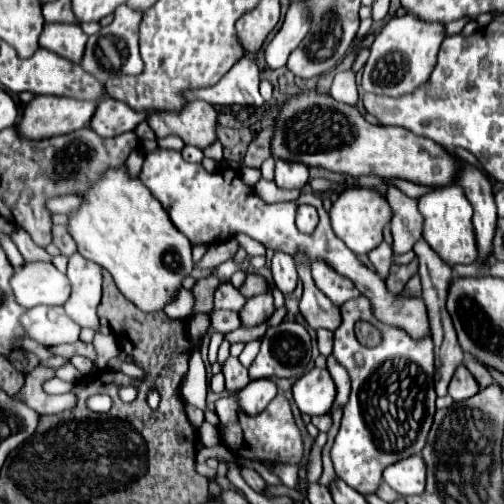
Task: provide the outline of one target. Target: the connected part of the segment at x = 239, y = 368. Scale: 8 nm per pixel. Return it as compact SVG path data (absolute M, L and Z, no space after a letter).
M230 356L224 366L222 366L222 374L226 378L226 390L230 392L238 392L242 386L246 386L250 382L248 378L248 370L240 364L238 358Z

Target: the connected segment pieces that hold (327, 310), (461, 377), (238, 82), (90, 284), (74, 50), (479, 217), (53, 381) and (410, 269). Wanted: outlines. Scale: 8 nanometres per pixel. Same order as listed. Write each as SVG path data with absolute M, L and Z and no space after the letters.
M298 268L298 276L304 282L304 294L300 300L302 318L312 328L326 328L326 330L334 332L334 328L338 328L338 324L340 324L338 306L330 304L330 300L326 300L326 296L322 296L322 292L318 292L310 272L302 272L302 268Z
M462 366L458 368L458 372L454 374L454 380L450 382L450 388L448 388L448 394L460 402L460 400L466 400L470 396L474 396L478 392L478 382L474 380L474 376Z
M244 56L240 58L226 76L214 86L198 88L198 90L186 90L186 100L206 100L210 104L224 104L224 106L264 106L264 98L258 92L260 84L260 70L258 64Z
M76 252L70 256L66 276L72 286L72 294L64 304L66 316L82 328L96 330L98 328L96 308L102 298L102 268Z
M44 24L40 46L52 50L70 62L80 62L88 36L82 32L78 24Z
M466 164L466 168L470 168L470 172L466 172L466 176L458 180L458 184L464 188L464 194L474 208L472 224L476 230L478 262L482 264L490 260L490 254L492 254L492 238L496 232L496 204L494 204L490 180L474 166Z
M50 378L50 380L46 380L42 386L44 386L44 392L48 392L48 394L62 394L62 392L70 392L70 388L72 388L72 384L62 382L62 380L58 380L58 378Z
M412 260L412 262L406 264L406 266L392 264L390 274L388 274L388 278L386 278L388 290L392 290L394 294L398 294L398 292L406 286L406 282L416 274L416 270L418 270L418 260Z

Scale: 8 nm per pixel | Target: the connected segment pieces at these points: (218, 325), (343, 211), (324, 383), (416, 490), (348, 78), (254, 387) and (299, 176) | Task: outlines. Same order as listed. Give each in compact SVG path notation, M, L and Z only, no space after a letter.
M212 310L212 314L210 314L210 324L212 324L214 330L228 334L228 332L240 328L238 312L234 312L234 310Z
M346 188L340 192L336 202L330 208L330 222L334 234L354 252L354 254L368 254L382 242L382 228L390 222L390 206L384 196L376 190L368 188Z
M312 368L308 374L298 378L292 392L300 412L308 416L328 414L336 398L334 380L330 380L330 374L326 370L318 368Z
M410 456L384 470L384 482L400 496L416 496L424 492L426 466L420 456Z
M350 70L336 74L334 84L332 84L332 90L330 90L330 96L332 96L336 102L344 102L344 104L348 104L348 106L356 106L356 102L358 102L356 76L354 76Z
M260 378L260 380L252 380L246 388L242 388L238 392L238 400L242 400L242 408L246 408L246 412L254 414L254 412L262 412L262 408L266 408L266 404L276 396L278 388L270 378Z
M276 160L274 182L280 188L302 188L308 182L308 166L300 164L300 162Z

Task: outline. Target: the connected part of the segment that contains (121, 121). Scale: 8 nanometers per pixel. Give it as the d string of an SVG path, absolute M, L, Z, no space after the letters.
M106 96L100 100L94 112L94 132L98 132L100 136L118 136L134 130L144 120L144 110L134 110L128 104Z

